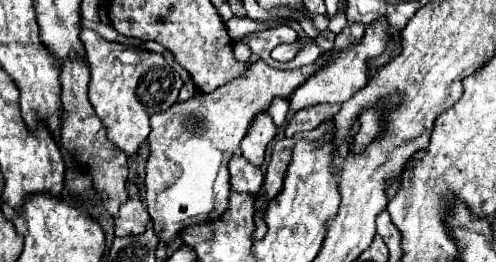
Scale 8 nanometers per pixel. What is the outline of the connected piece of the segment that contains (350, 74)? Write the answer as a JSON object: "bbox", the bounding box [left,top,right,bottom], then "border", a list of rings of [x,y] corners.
{"bbox":[289,20,393,114],"border":[[[381,20],[365,30],[365,38],[359,44],[353,44],[345,50],[327,52],[333,58],[333,62],[329,62],[329,66],[325,66],[325,70],[321,70],[321,74],[313,74],[313,78],[309,78],[309,82],[305,82],[305,86],[299,86],[293,92],[293,96],[289,98],[291,114],[299,112],[303,108],[315,106],[315,104],[323,104],[323,102],[331,102],[331,104],[347,102],[369,80],[369,72],[365,70],[365,58],[373,58],[373,54],[381,54],[381,50],[385,50],[385,42],[391,42],[391,40],[393,40],[393,36],[387,30],[387,22]]]}

